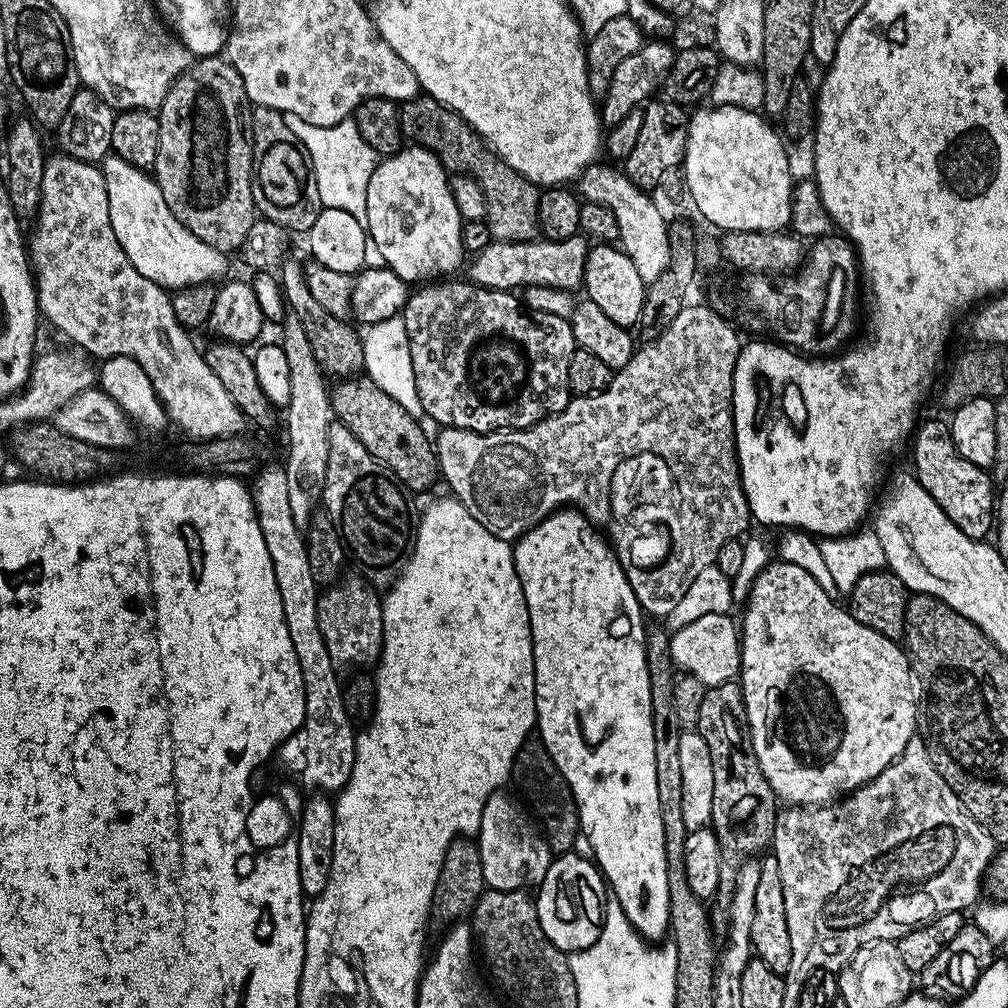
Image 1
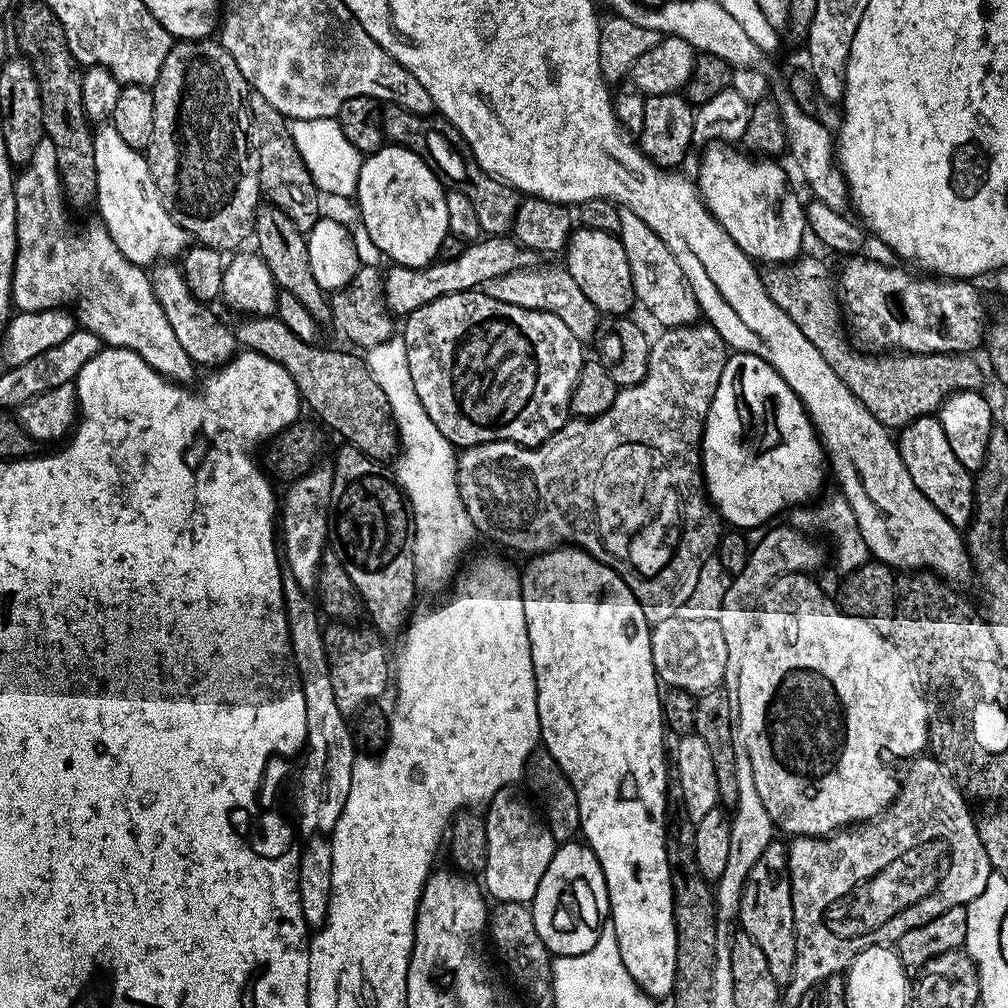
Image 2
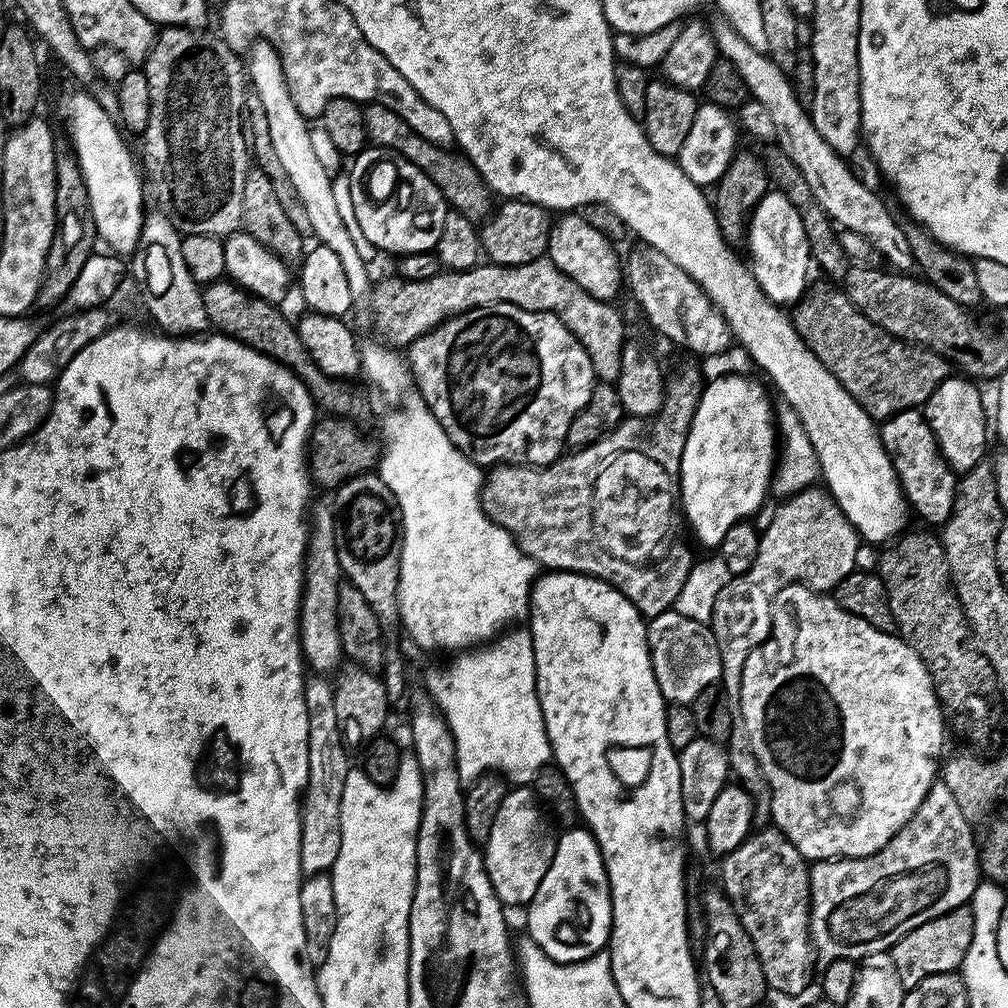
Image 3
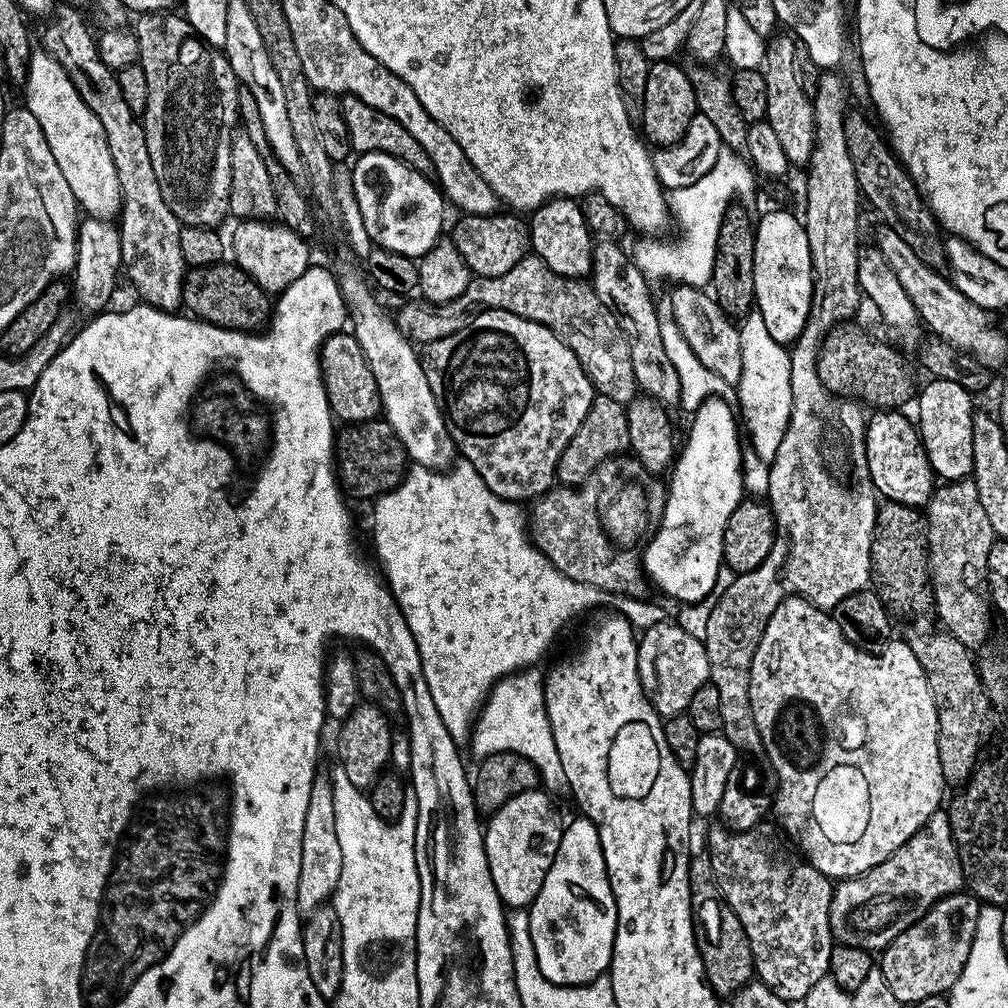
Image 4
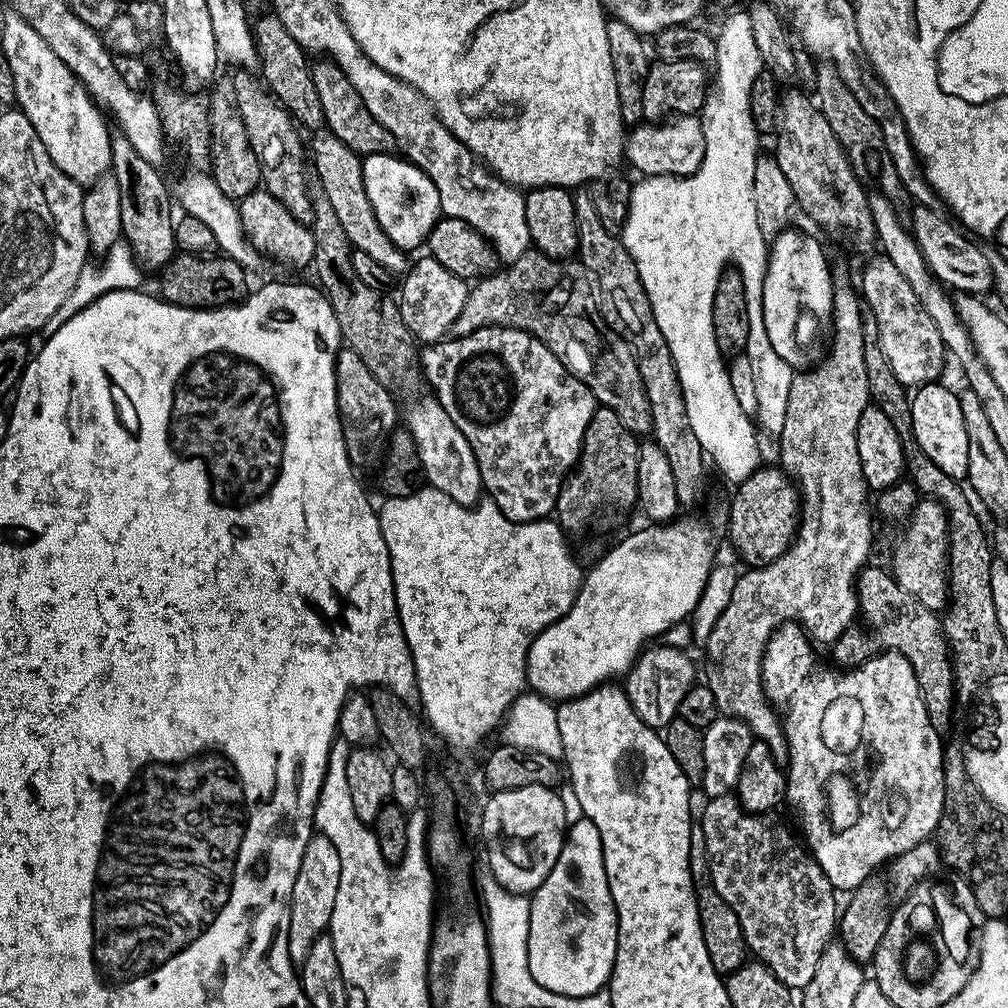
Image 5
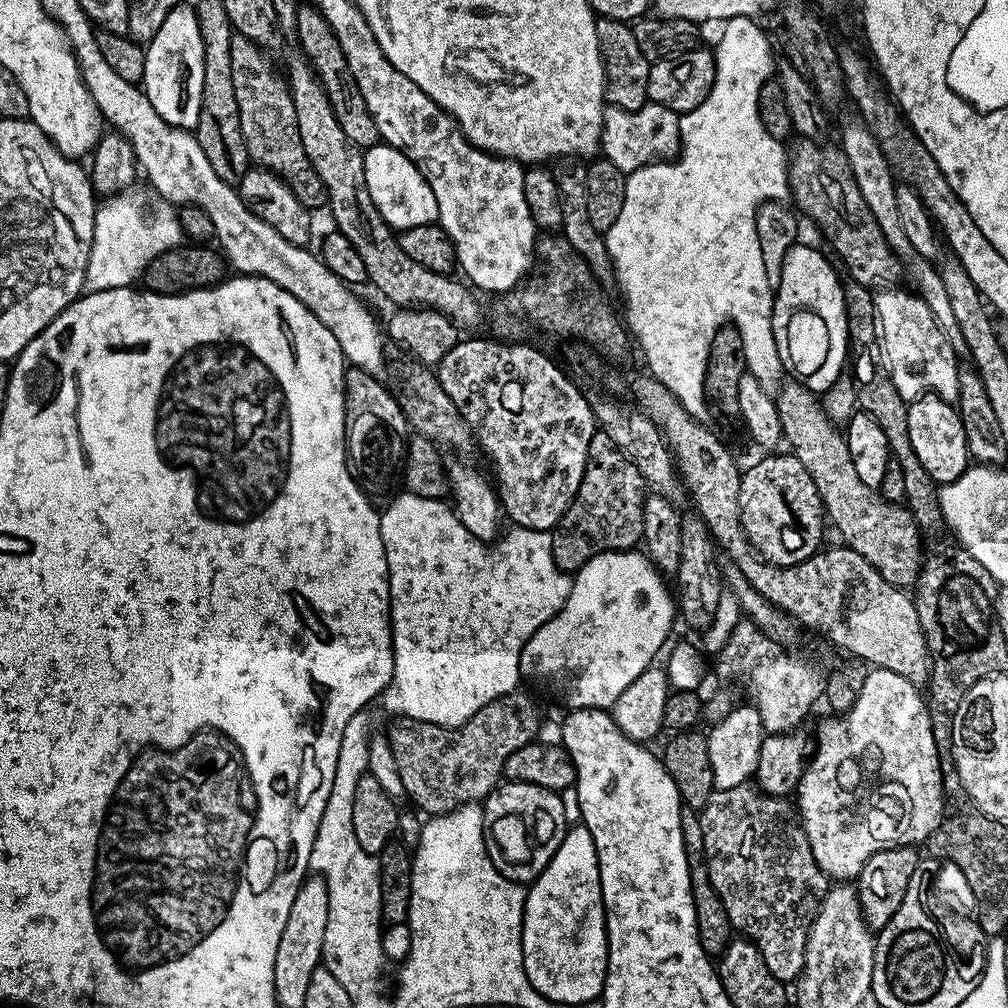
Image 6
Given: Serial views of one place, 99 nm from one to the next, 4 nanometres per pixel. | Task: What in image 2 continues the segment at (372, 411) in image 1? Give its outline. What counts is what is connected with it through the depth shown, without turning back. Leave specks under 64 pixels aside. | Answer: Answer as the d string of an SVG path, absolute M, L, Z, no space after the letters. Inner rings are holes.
M274 314L270 316L248 316L240 318L234 324L236 342L241 349L257 356L263 356L273 365L279 366L290 377L294 378L294 386L298 386L301 401L312 407L312 412L317 416L317 421L325 420L338 435L340 440L352 444L363 455L377 462L384 462L388 455L395 453L398 448L398 433L392 418L390 402L386 394L382 394L382 386L374 382L367 363L355 356L352 352L335 352L332 348L319 348L319 343L302 342L298 334L290 334L286 330L286 322L279 320Z

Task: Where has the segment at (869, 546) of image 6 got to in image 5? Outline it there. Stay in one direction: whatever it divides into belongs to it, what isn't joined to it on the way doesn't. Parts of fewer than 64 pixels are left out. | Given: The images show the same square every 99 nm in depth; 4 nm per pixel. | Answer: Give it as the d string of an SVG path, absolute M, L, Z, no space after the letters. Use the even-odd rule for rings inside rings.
M921 499L906 521L908 529L892 552L890 571L893 578L922 606L939 613L948 599L948 513L936 501Z

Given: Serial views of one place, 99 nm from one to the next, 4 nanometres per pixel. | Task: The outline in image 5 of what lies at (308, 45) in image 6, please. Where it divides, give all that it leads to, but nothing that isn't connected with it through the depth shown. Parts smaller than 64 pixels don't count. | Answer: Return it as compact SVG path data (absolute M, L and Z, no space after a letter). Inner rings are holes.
M320 58L311 65L312 77L314 78L314 90L318 90L318 98L322 101L322 114L327 131L333 132L350 150L354 150L360 155L365 156L382 156L392 154L397 151L396 139L370 110L366 110L366 102L354 90L350 78L332 60Z

